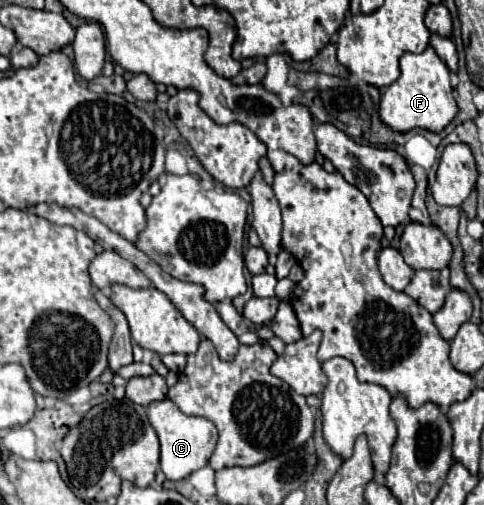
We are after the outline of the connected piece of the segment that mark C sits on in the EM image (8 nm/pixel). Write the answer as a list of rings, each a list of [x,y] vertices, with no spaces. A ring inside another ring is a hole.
[[[169,398],[151,402],[147,406],[147,416],[161,442],[161,470],[167,480],[183,480],[195,470],[209,464],[209,458],[217,444],[217,428],[211,420],[183,414]]]

